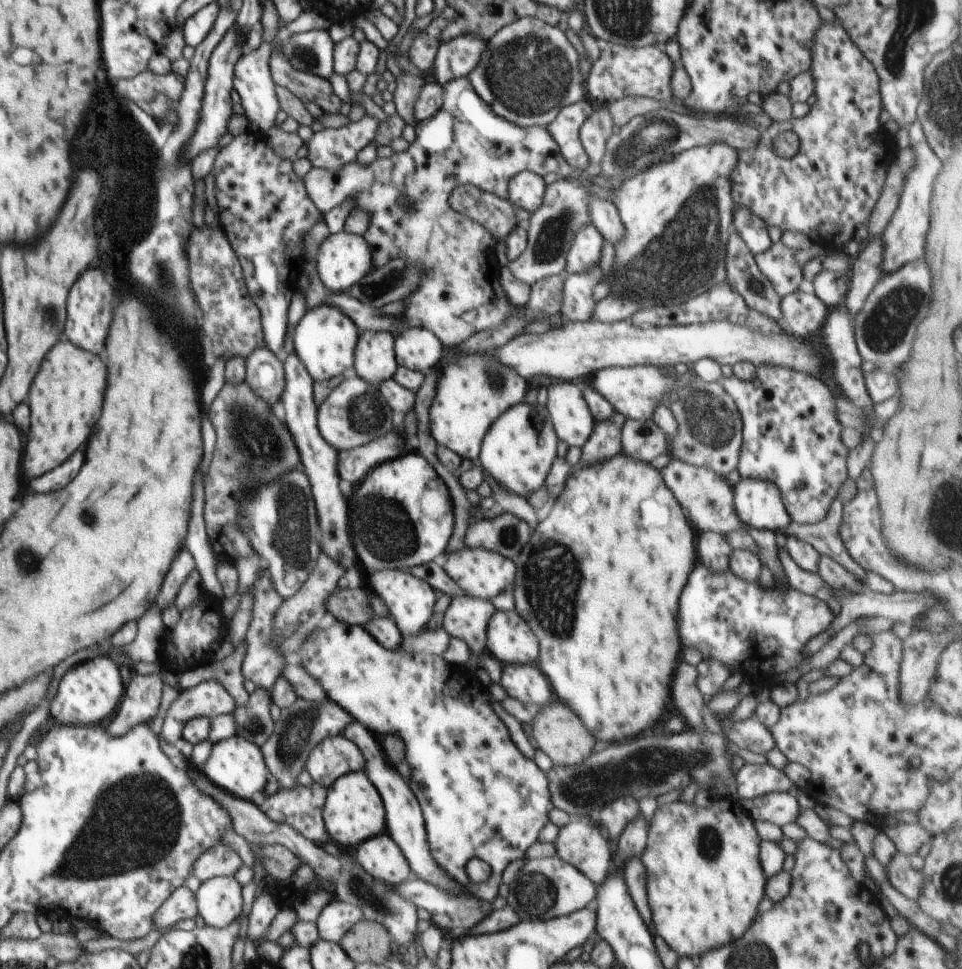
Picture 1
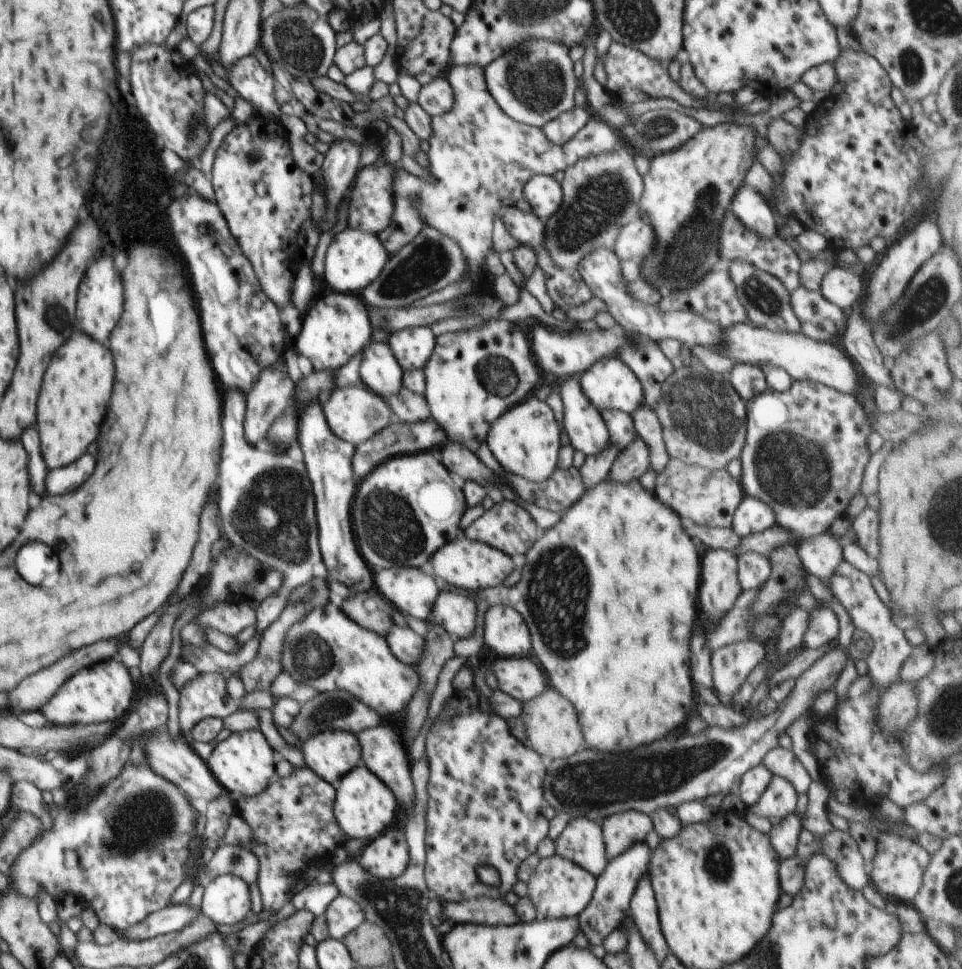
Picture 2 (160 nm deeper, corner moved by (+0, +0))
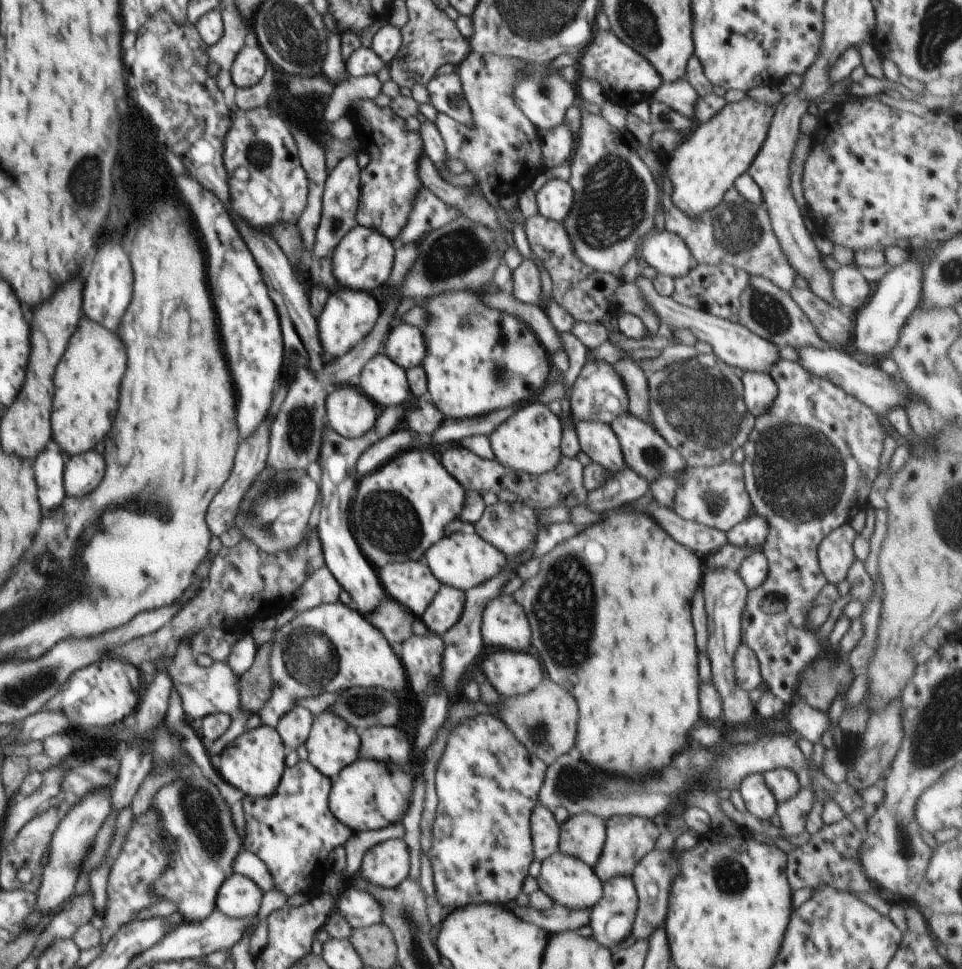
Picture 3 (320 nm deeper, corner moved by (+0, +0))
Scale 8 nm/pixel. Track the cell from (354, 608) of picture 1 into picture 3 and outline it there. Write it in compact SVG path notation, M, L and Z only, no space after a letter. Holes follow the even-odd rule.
M386 598L373 613L366 616L391 645L393 643L402 644L414 635L413 622L415 617L410 610L392 598Z

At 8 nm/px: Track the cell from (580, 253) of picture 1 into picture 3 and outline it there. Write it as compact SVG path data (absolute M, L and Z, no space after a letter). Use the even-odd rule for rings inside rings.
M637 277L636 283L647 300L660 317L660 323L668 323L675 330L689 328L698 341L708 342L712 346L718 359L729 364L733 368L741 368L743 371L754 371L755 373L768 373L776 375L776 364L780 360L778 347L770 341L748 330L743 324L731 322L730 319L717 317L709 310L692 309L677 303L672 297L661 295L646 277Z

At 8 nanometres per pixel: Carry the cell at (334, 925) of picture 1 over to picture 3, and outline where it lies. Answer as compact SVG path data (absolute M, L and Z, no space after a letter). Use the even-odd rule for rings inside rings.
M344 886L336 907L353 926L353 930L383 922L382 905L365 890Z

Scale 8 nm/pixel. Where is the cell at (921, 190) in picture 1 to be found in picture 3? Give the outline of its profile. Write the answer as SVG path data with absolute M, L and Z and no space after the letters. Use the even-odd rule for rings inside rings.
M910 258L906 263L892 267L892 270L877 282L872 297L862 308L853 313L856 320L854 346L857 350L870 356L882 356L882 354L889 356L898 342L900 331L906 324L907 318L913 313L916 305L920 304L923 272Z

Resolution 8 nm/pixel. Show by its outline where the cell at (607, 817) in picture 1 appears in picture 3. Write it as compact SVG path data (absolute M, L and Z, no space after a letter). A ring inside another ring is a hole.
M636 815L613 816L606 823L606 826L607 837L605 845L601 857L593 866L594 872L602 884L610 879L622 877L623 875L631 876L636 865L642 858L654 850L656 840L658 840L661 831L661 828L658 828L652 819L638 817Z

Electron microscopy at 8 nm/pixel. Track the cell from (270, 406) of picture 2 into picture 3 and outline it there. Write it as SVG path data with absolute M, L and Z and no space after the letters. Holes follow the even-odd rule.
M264 422L256 434L248 440L244 440L236 452L236 466L228 478L228 482L222 486L222 490L214 496L210 508L208 508L208 514L206 514L206 522L212 536L222 536L224 532L228 532L230 528L235 524L235 518L239 513L240 503L243 501L242 498L246 496L246 492L250 490L250 486L256 482L262 471L267 467L267 456L268 456L268 428L270 424Z

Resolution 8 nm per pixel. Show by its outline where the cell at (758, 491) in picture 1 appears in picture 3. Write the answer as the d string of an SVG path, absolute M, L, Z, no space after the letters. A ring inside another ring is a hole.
M752 513L727 532L727 542L735 547L754 549L765 544L768 533L769 526L766 519Z

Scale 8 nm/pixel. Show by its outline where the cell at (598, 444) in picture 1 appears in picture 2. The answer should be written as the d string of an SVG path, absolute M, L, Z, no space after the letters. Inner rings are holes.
M609 444L601 453L587 456L584 464L579 471L585 488L593 489L598 483L608 480L611 466L614 464L619 448L616 445Z

